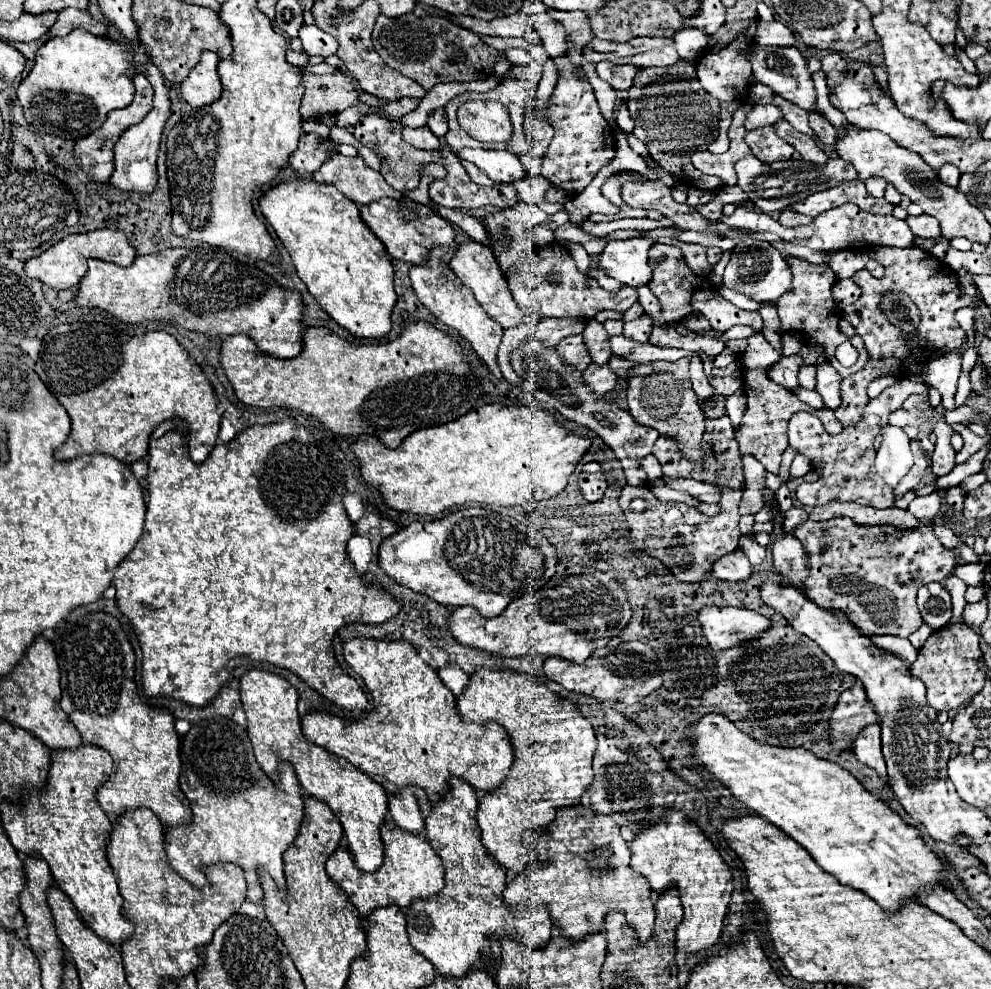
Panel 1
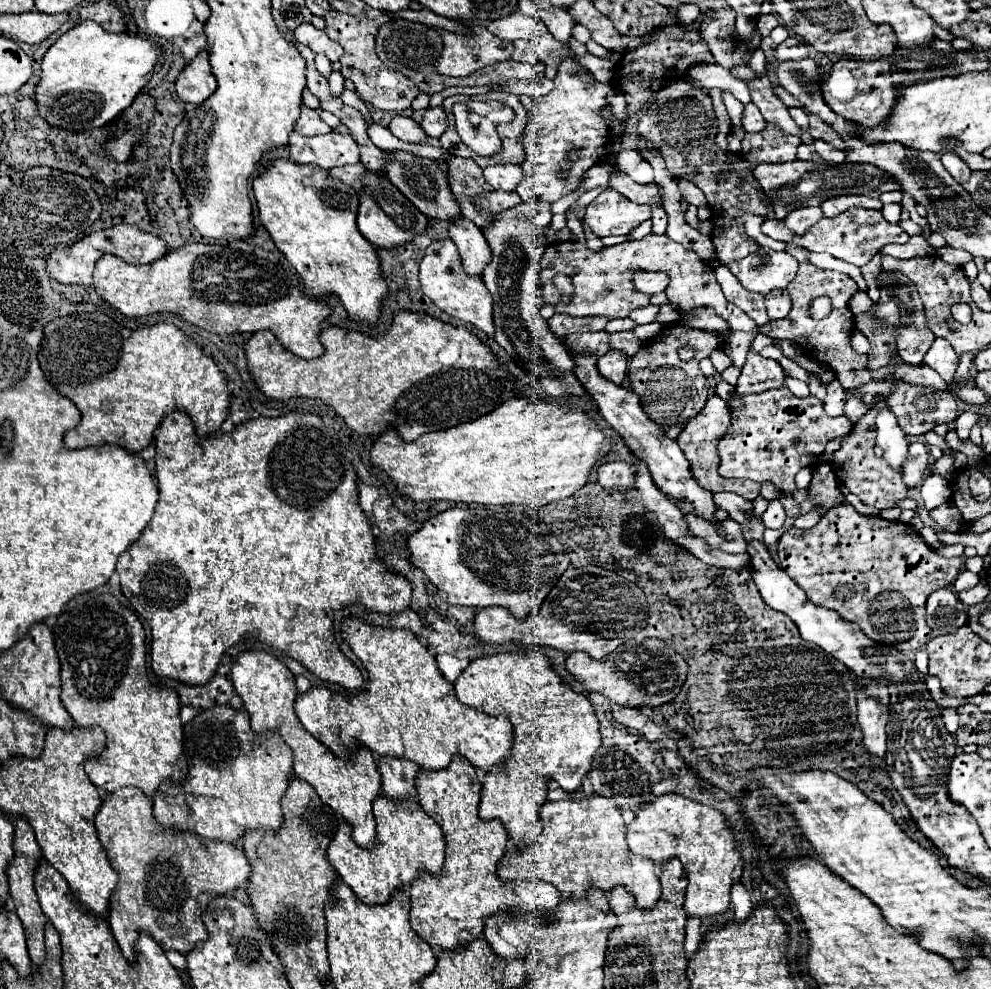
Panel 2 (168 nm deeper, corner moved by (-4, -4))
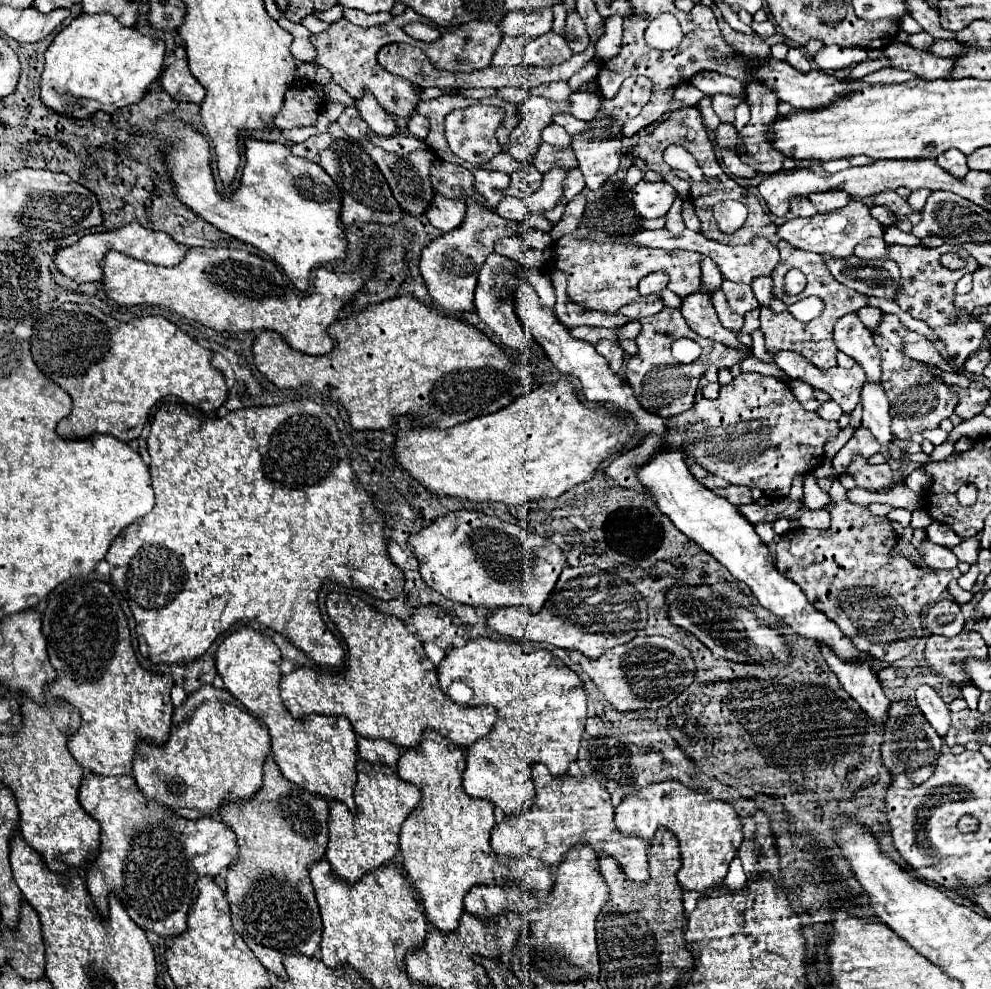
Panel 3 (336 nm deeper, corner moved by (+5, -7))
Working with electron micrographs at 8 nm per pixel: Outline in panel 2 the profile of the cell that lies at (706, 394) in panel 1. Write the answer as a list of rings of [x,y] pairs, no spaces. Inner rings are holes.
[[[712,394],[706,400],[706,406],[700,410],[700,414],[696,414],[694,418],[690,418],[686,422],[686,428],[682,428],[682,432],[678,434],[678,446],[682,446],[684,456],[690,460],[690,470],[694,480],[698,480],[698,484],[702,484],[702,488],[710,490],[710,492],[734,492],[738,496],[744,496],[746,500],[754,500],[760,492],[760,484],[752,482],[752,480],[734,480],[734,478],[724,478],[718,474],[718,464],[720,464],[720,456],[718,456],[718,442],[722,440],[722,436],[730,430],[730,408],[728,404]]]

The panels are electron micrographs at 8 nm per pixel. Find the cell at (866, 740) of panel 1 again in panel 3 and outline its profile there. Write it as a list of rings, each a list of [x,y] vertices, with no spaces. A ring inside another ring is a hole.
[[[821,643],[821,653],[829,669],[839,677],[843,689],[861,705],[861,709],[873,719],[885,719],[889,709],[889,699],[877,679],[877,673],[867,663],[845,663],[829,647]]]

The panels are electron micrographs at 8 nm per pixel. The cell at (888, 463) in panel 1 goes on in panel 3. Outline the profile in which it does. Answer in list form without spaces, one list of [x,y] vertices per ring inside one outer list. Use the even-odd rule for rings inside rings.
[[[865,379],[861,391],[861,405],[863,405],[863,425],[875,435],[875,439],[881,445],[889,445],[893,441],[889,401],[881,383]]]

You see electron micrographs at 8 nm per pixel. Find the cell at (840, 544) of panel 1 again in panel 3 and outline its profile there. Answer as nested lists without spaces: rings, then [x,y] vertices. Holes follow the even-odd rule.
[[[823,459],[813,475],[817,479],[833,479],[829,489],[833,499],[831,527],[827,531],[793,529],[781,535],[781,541],[775,545],[777,569],[783,577],[801,587],[817,611],[837,623],[859,651],[869,653],[873,659],[893,663],[915,649],[923,637],[923,609],[931,601],[939,601],[949,581],[959,579],[961,571],[925,573],[905,557],[893,557],[897,537],[891,529],[891,521],[871,515],[865,505],[847,501],[847,489],[839,483],[839,475],[829,459]]]

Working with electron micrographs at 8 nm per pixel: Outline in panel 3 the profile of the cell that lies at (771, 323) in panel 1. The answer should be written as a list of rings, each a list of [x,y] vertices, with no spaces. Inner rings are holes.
[[[757,277],[753,283],[751,283],[751,287],[753,287],[753,293],[755,293],[755,297],[757,297],[757,301],[763,305],[763,307],[771,307],[773,311],[785,311],[787,309],[787,305],[783,303],[783,301],[777,301],[775,297],[773,297],[773,293],[771,293],[771,289],[773,289],[773,281],[771,281],[771,277]]]

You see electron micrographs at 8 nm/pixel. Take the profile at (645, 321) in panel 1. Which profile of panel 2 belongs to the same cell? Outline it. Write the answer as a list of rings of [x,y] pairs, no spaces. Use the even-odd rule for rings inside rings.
[[[644,306],[644,308],[634,310],[634,312],[630,314],[630,318],[632,318],[636,324],[656,322],[656,316],[658,316],[658,308],[656,308],[656,306]]]

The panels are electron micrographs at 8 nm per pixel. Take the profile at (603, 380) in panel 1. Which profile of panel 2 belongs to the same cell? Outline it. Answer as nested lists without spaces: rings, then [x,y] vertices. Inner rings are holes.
[[[608,352],[598,360],[598,372],[610,382],[624,382],[628,370],[628,358],[620,352]]]

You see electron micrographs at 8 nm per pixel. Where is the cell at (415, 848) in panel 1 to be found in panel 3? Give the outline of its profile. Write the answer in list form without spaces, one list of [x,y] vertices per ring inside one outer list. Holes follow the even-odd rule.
[[[359,757],[355,771],[357,771],[357,785],[355,785],[357,811],[351,813],[345,807],[345,803],[331,801],[327,819],[329,845],[325,855],[333,871],[347,883],[359,881],[365,873],[397,857],[399,829],[403,821],[409,817],[409,813],[421,801],[421,791],[399,779],[397,773],[383,763],[369,763]]]

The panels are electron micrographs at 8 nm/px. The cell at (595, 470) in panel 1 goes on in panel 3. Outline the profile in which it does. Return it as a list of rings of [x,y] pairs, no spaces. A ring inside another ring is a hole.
[[[741,373],[738,377],[733,377],[733,381],[720,386],[717,399],[713,401],[701,399],[689,411],[675,415],[673,419],[667,419],[665,423],[667,423],[665,435],[649,435],[639,447],[627,451],[625,455],[619,455],[605,469],[605,475],[615,479],[625,489],[641,491],[643,483],[637,479],[637,467],[645,465],[657,451],[679,449],[683,451],[685,459],[693,459],[697,465],[701,465],[709,473],[723,477],[731,481],[733,485],[757,487],[765,493],[765,497],[771,497],[771,499],[787,497],[793,477],[811,473],[819,463],[823,463],[825,441],[839,433],[839,427],[835,421],[823,421],[819,419],[817,413],[805,411],[795,399],[795,395],[791,393],[787,383],[781,383],[775,377],[763,377],[759,373]]]

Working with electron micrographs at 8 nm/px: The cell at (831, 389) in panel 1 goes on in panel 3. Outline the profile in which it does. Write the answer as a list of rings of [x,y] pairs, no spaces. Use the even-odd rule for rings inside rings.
[[[827,401],[827,403],[819,405],[817,415],[821,419],[825,419],[825,421],[839,421],[839,417],[843,415],[843,411],[841,411],[841,407],[835,401]]]

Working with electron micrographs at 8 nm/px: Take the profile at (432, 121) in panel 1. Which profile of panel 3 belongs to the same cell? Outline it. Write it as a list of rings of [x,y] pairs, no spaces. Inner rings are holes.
[[[413,113],[409,123],[407,123],[407,129],[411,135],[415,135],[417,139],[425,139],[427,133],[429,133],[429,119],[425,119],[423,115],[419,113]]]

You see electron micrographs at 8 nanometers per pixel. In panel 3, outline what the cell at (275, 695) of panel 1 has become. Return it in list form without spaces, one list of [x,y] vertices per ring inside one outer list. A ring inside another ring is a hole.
[[[239,627],[223,639],[215,653],[215,665],[231,695],[243,703],[247,711],[253,711],[271,733],[271,753],[281,773],[295,785],[317,793],[325,799],[339,799],[351,811],[357,811],[353,801],[355,789],[355,759],[357,759],[357,735],[349,719],[339,715],[305,715],[301,719],[291,717],[281,695],[281,651],[261,631],[251,627]]]

